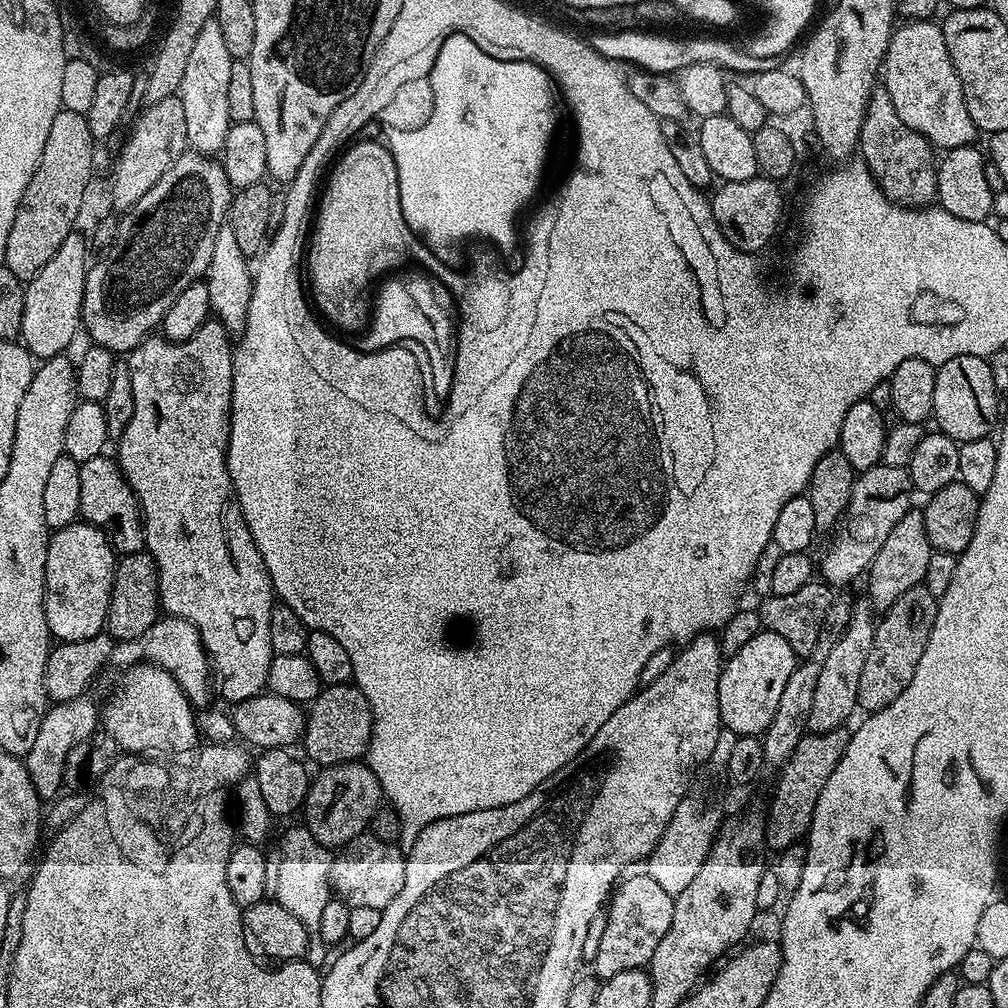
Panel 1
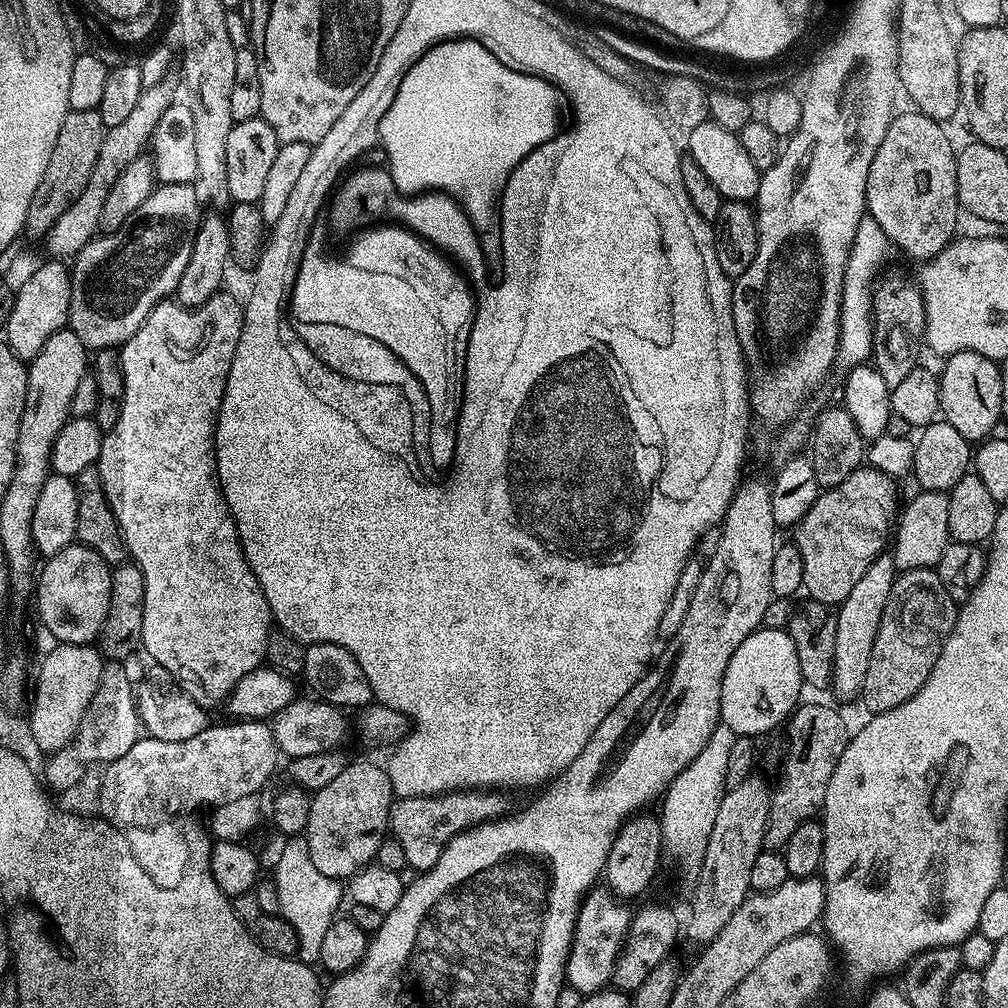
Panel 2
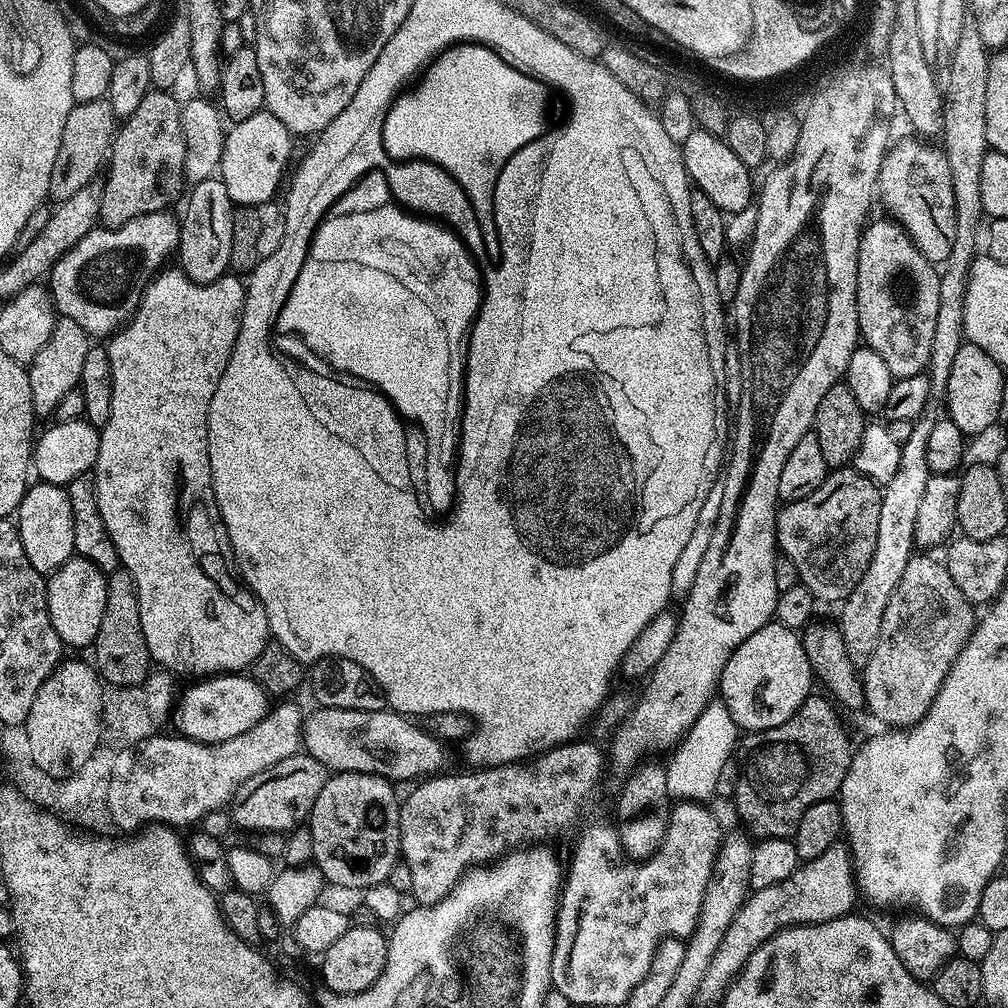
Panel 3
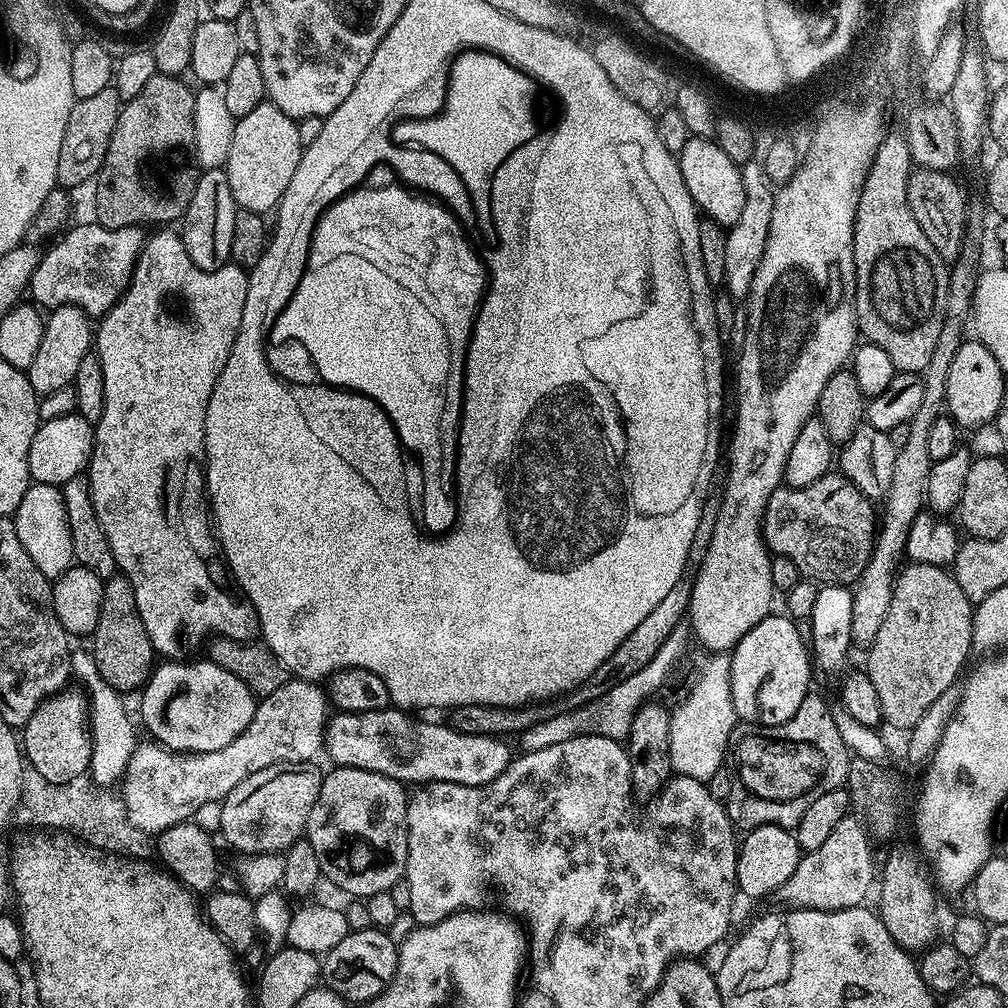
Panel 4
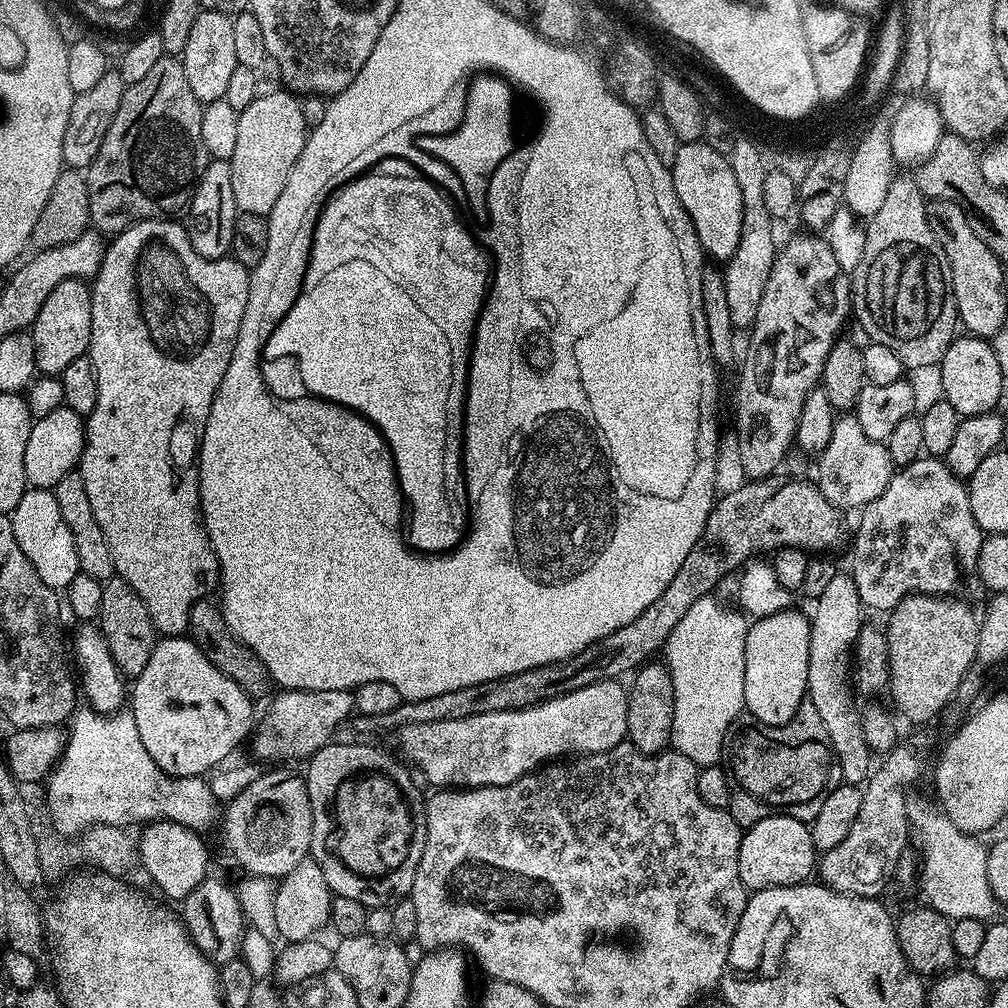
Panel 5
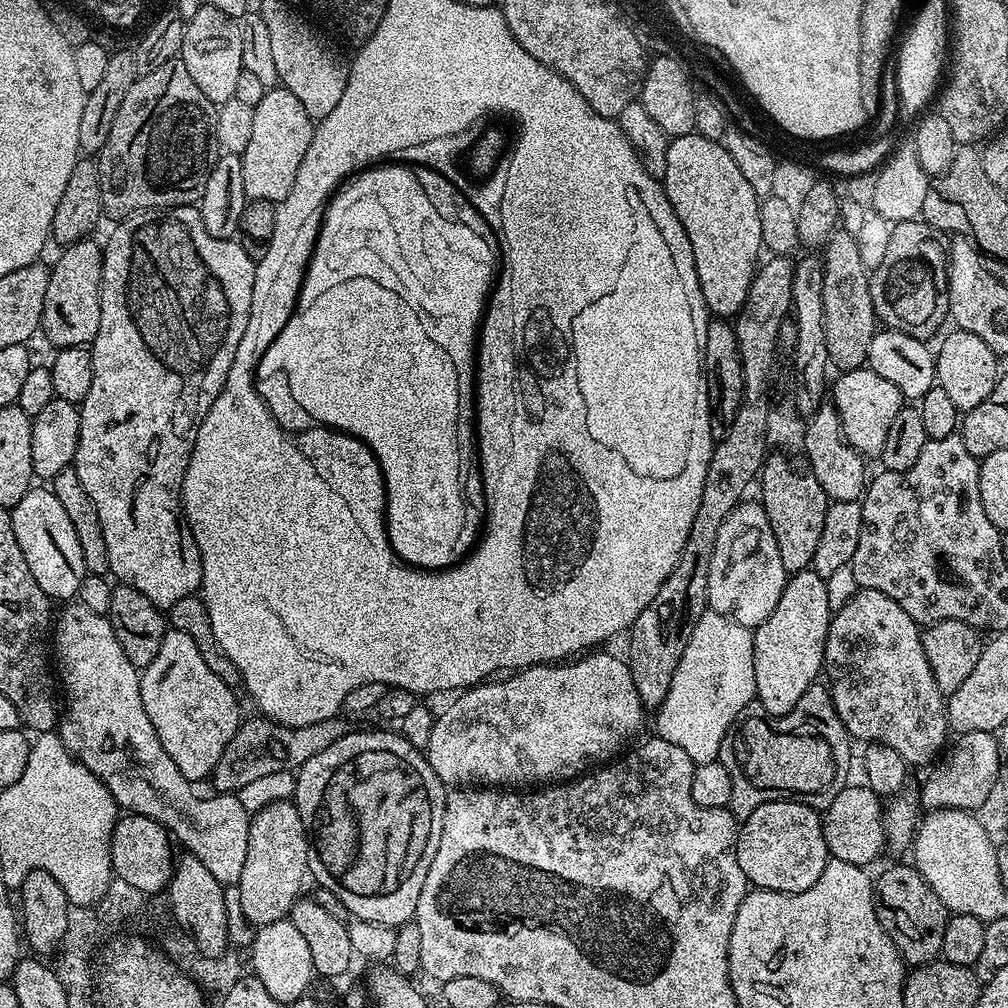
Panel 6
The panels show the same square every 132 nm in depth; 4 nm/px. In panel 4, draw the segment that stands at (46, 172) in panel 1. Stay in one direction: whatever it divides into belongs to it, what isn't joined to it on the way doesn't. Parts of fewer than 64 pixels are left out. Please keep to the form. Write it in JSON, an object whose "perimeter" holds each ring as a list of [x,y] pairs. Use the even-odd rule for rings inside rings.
{"perimeter":[[[112,86],[90,98],[76,101],[70,110],[70,122],[66,122],[66,134],[62,134],[62,150],[58,150],[56,183],[59,187],[74,190],[87,180],[88,183],[95,181],[102,162],[106,158],[106,150],[110,146],[114,126],[118,126],[118,114],[121,107],[120,95]]]}

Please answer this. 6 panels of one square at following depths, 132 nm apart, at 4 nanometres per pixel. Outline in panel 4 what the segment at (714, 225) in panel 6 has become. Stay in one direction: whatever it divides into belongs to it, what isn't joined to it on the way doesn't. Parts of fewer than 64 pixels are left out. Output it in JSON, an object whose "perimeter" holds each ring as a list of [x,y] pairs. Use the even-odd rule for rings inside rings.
{"perimeter":[[[702,136],[689,138],[686,146],[682,146],[678,153],[678,159],[682,170],[682,182],[697,209],[721,228],[731,228],[734,222],[738,222],[739,216],[742,215],[742,206],[746,202],[746,190],[742,186],[740,173],[741,165],[734,163],[726,154],[726,150],[717,146],[715,139]]]}

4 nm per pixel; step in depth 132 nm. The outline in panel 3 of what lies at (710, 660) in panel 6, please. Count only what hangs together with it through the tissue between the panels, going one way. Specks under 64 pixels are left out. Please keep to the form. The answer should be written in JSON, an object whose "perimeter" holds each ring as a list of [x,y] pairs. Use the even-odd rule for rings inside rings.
{"perimeter":[[[723,702],[708,704],[698,722],[694,722],[694,726],[671,753],[672,765],[666,768],[669,797],[676,802],[708,802],[708,799],[713,799],[716,796],[718,774],[722,774],[722,766],[733,759],[741,736],[741,729]]]}

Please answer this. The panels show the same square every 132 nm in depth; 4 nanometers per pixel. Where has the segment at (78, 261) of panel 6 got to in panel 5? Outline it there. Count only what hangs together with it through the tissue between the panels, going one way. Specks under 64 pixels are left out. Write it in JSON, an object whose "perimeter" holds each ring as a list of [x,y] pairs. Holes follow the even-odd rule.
{"perimeter":[[[83,279],[63,280],[54,286],[54,290],[50,290],[30,329],[37,373],[59,376],[66,366],[70,366],[70,362],[74,362],[74,358],[82,358],[87,353],[90,346],[91,305],[92,290]]]}

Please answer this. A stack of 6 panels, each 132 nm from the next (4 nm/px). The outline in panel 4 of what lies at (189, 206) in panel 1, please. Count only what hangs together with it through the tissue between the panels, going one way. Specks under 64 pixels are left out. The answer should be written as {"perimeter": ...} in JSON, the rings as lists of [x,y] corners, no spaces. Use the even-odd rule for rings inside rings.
{"perimeter":[[[95,222],[80,224],[77,228],[69,227],[56,240],[57,244],[41,255],[27,291],[41,309],[51,310],[63,304],[75,304],[89,317],[99,318],[120,299],[145,239],[143,227],[103,228]]]}

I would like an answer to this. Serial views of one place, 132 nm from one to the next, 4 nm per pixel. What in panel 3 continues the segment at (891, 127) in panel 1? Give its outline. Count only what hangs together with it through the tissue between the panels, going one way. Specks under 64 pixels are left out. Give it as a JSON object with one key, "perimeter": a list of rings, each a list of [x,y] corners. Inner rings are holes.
{"perimeter":[[[924,138],[900,140],[884,154],[884,161],[876,179],[878,200],[884,203],[889,217],[904,228],[904,233],[922,250],[930,263],[940,266],[954,246],[956,215],[954,214],[954,186],[950,182],[950,162],[946,162],[943,147]]]}

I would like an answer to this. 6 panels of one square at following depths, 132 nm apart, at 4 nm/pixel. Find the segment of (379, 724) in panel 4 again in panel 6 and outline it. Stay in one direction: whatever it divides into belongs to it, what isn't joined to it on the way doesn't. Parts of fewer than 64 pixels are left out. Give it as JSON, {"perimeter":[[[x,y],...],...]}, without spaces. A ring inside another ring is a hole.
{"perimeter":[[[596,650],[588,654],[593,654],[593,656],[585,655],[580,658],[585,658],[585,660],[577,659],[575,662],[560,662],[555,666],[552,664],[534,664],[530,668],[519,669],[513,675],[516,676],[513,680],[497,679],[495,682],[481,682],[461,691],[455,697],[455,699],[457,698],[456,712],[448,712],[445,716],[438,717],[433,722],[432,729],[428,732],[428,764],[432,767],[433,774],[444,784],[456,784],[452,786],[536,786],[541,782],[567,782],[579,777],[601,762],[611,761],[625,747],[623,744],[639,730],[640,723],[643,722],[644,716],[646,716],[646,710],[640,705],[640,695],[634,690],[634,678],[628,673],[627,663],[621,657],[619,660],[616,656],[610,656],[608,653],[600,651],[604,650]]]}

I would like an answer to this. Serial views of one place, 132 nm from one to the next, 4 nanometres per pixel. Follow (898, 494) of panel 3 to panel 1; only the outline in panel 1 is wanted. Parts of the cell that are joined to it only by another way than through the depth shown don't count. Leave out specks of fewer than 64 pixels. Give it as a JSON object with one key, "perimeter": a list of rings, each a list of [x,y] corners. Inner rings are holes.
{"perimeter":[[[861,598],[853,603],[852,617],[846,626],[846,630],[840,636],[838,642],[830,650],[820,664],[818,674],[818,686],[814,686],[814,706],[810,706],[810,718],[808,719],[808,732],[835,732],[845,727],[844,723],[852,716],[852,711],[857,711],[858,705],[858,681],[862,678],[862,666],[866,666],[866,657],[870,655],[870,646],[874,646],[874,634],[876,633],[877,617],[874,609],[867,599]]]}

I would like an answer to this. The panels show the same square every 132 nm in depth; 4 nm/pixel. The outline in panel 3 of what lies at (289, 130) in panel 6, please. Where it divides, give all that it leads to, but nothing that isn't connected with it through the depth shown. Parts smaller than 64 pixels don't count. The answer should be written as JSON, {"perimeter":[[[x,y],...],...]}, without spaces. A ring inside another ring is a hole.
{"perimeter":[[[266,110],[232,124],[227,129],[218,178],[226,186],[226,194],[230,194],[233,205],[261,206],[279,188],[281,191],[282,181],[289,171],[288,159],[292,156],[292,143],[292,133],[286,130],[286,126],[282,126],[282,122],[278,122],[278,118],[274,118],[274,114]]]}

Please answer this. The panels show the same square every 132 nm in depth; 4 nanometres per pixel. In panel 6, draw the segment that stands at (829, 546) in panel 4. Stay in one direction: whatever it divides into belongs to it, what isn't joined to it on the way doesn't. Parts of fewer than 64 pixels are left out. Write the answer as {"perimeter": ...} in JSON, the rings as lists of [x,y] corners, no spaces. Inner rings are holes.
{"perimeter":[[[259,718],[260,720],[245,719],[234,738],[222,750],[222,758],[214,766],[210,777],[215,791],[220,794],[232,794],[247,784],[253,784],[258,778],[266,778],[275,772],[287,772],[299,769],[301,764],[314,758],[326,746],[334,746],[338,738],[342,738],[350,731],[350,725],[341,718],[314,722],[306,726],[291,728],[280,724],[276,720]]]}

